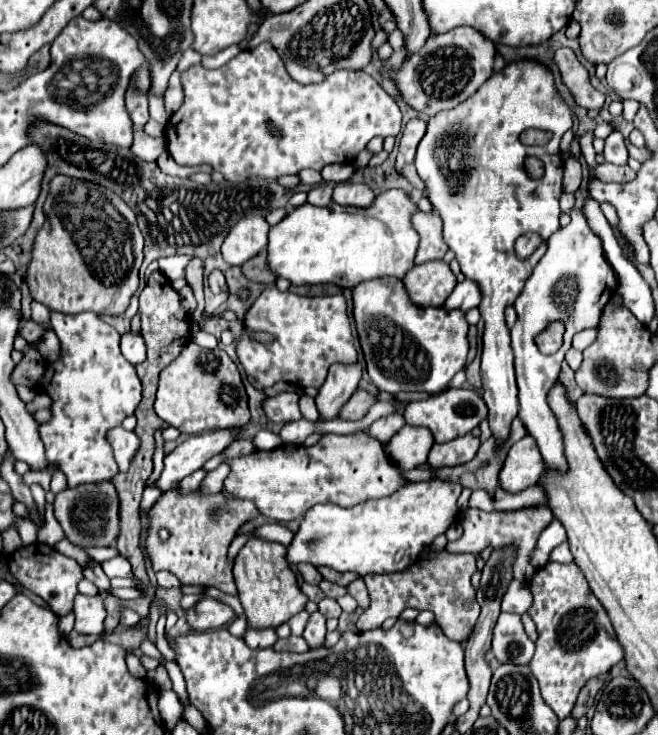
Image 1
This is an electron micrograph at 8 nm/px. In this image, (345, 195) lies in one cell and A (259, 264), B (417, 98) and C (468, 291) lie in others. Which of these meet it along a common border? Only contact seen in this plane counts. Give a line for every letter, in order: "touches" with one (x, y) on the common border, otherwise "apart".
A: apart
B: apart
C: apart

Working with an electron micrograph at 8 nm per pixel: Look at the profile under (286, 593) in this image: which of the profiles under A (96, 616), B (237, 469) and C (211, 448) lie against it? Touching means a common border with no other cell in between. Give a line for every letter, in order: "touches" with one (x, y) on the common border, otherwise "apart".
A: apart
B: apart
C: apart

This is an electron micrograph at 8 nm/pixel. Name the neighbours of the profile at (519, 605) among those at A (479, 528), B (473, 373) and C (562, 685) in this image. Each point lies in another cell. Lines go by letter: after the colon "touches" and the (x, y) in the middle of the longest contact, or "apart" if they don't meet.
A: touches (521, 581)
B: apart
C: touches (532, 596)

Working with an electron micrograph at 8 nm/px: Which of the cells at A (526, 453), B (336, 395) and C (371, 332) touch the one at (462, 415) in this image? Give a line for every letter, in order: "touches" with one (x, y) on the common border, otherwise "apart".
A: apart
B: apart
C: touches (438, 392)

